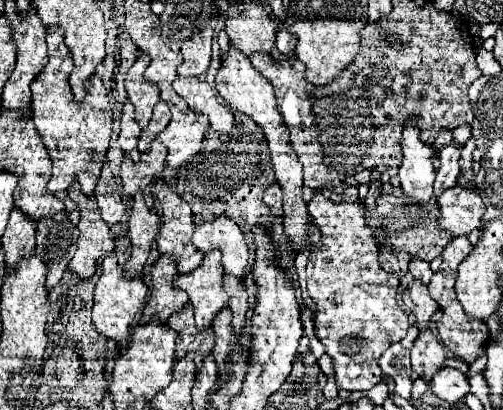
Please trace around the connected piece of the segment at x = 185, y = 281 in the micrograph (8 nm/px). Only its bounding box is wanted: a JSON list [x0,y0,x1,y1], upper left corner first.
[173,251,227,327]

